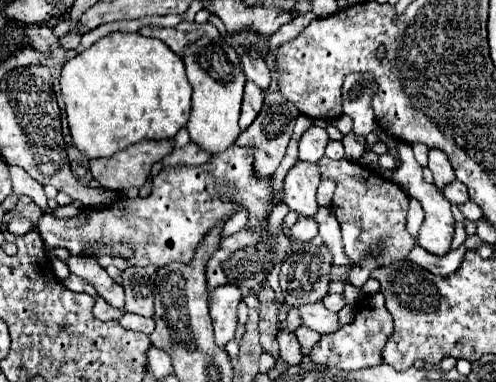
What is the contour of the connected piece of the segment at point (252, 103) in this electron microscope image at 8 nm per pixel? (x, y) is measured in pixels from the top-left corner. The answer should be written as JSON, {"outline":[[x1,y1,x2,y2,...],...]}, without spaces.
{"outline":[[246,80,242,114,240,114,240,128,242,130,246,130,254,122,254,118,258,116,258,112,262,108,262,102,264,102,264,92,258,86,254,86,254,82]]}

